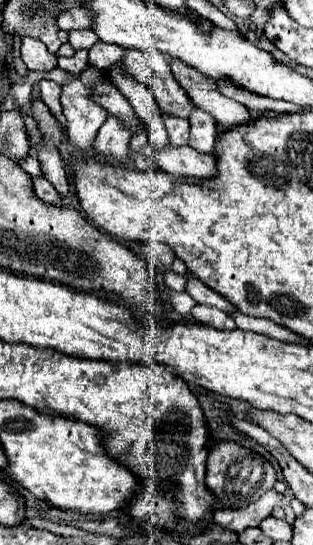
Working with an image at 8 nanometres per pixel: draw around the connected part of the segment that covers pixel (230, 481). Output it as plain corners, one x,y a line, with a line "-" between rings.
220,441
208,453
206,487
214,493
214,497
226,509
248,507
250,503
258,501
266,491
270,491
274,483
276,483
274,467
266,459
262,459
258,453
252,453
234,441

